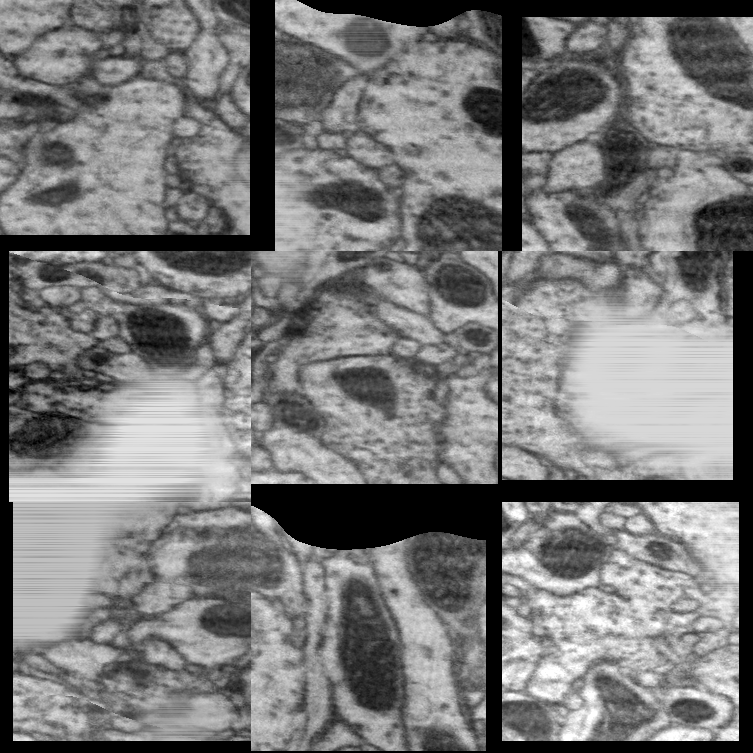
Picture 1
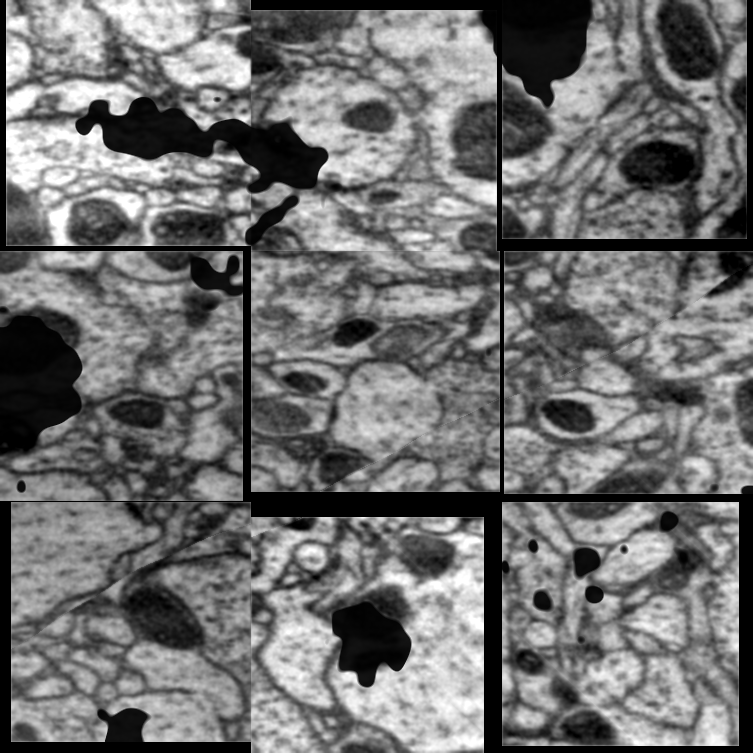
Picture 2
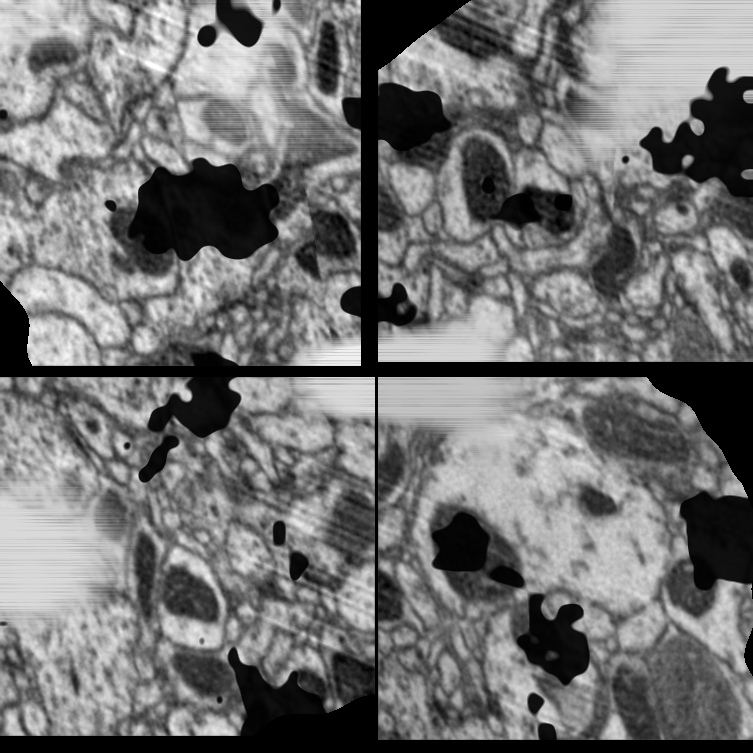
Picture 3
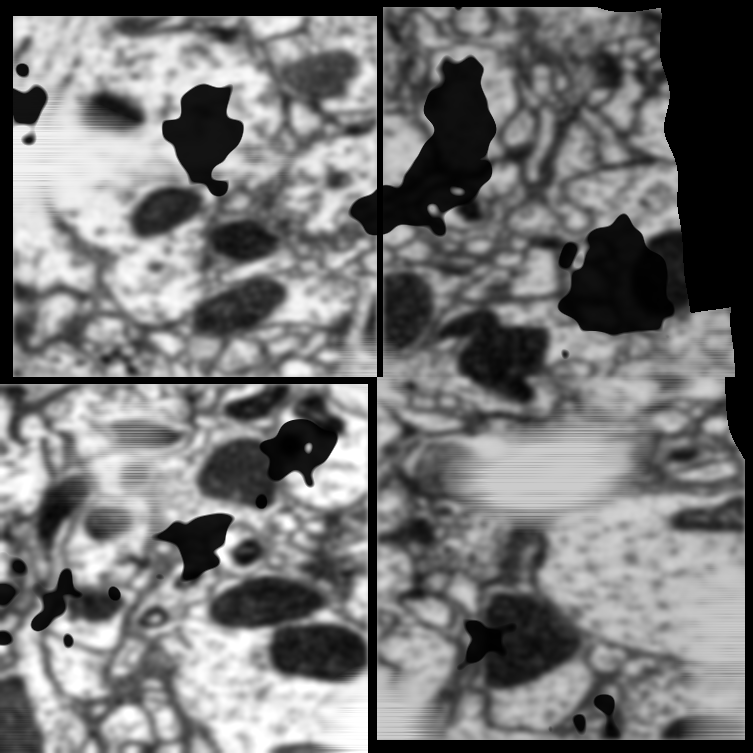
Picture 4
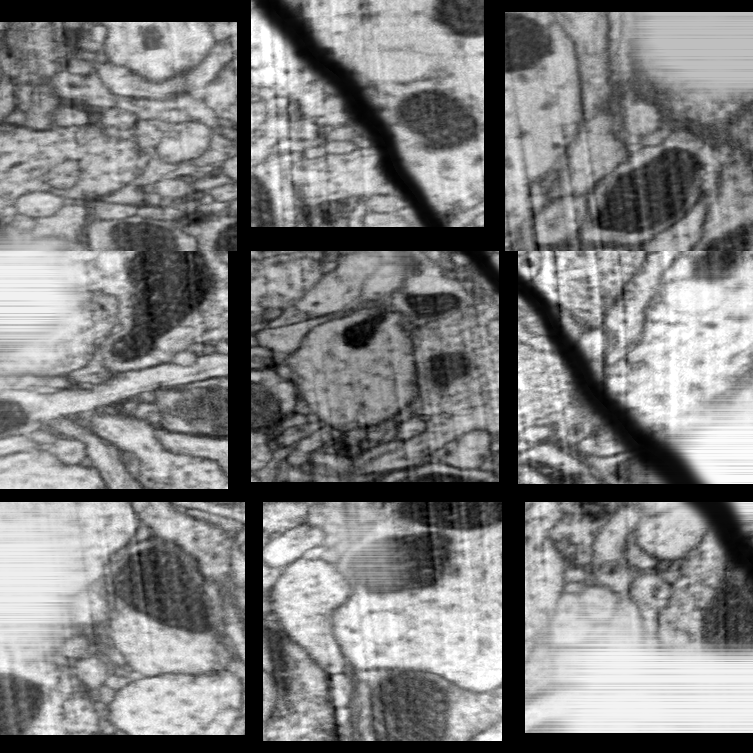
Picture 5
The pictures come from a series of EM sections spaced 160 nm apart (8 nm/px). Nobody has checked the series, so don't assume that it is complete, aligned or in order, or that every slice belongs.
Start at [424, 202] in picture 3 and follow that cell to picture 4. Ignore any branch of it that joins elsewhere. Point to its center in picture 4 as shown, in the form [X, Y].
[81, 672]

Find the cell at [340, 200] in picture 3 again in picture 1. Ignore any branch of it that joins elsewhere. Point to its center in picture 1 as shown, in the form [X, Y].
[620, 620]

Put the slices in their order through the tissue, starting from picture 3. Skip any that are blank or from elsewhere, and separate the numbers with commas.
3, 1, 2, 5, 4

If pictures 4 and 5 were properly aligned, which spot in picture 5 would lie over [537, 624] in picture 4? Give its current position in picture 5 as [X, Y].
[146, 568]

